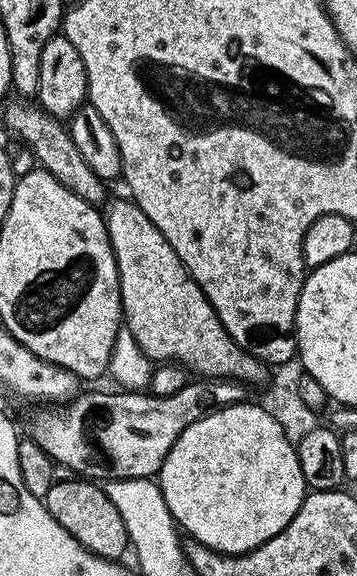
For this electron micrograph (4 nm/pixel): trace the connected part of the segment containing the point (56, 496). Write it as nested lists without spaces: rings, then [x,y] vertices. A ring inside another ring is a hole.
[[[90,479],[74,480],[78,481],[55,480],[44,499],[46,509],[54,515],[56,523],[60,523],[60,527],[67,529],[85,549],[97,551],[102,555],[114,555],[117,549],[124,547],[126,549],[128,540],[124,520],[121,519],[117,507],[106,497],[104,489],[86,481]],[[74,503],[76,503],[76,513],[70,513]]]

